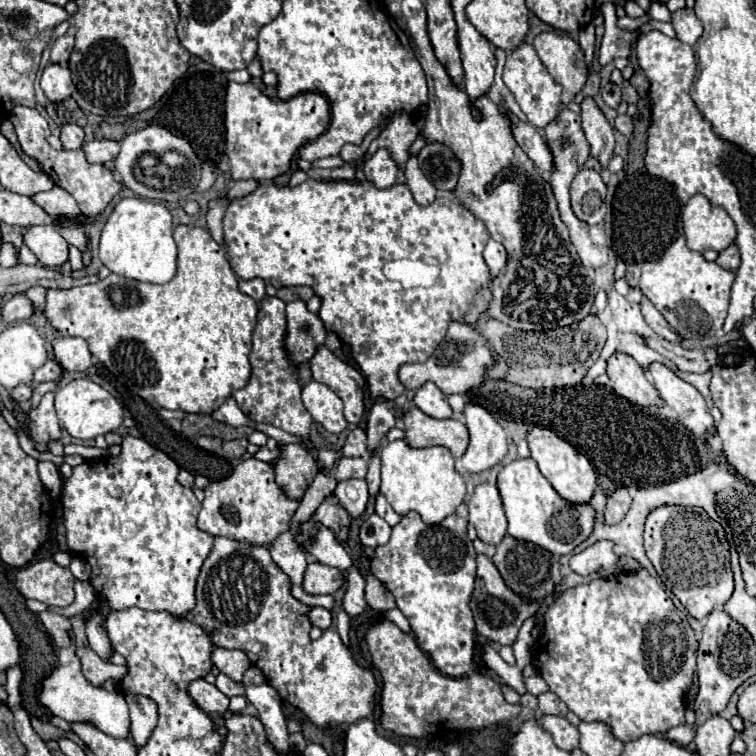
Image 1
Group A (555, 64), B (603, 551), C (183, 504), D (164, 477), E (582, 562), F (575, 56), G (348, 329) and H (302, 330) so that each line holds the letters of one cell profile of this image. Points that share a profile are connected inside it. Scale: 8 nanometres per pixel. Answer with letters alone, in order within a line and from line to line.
A F
B E
C D
G
H

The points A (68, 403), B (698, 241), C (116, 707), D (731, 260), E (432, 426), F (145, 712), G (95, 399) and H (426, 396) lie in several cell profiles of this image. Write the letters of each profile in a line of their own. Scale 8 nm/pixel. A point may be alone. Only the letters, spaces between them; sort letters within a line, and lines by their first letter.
A G
B
C
D
E
F
H

